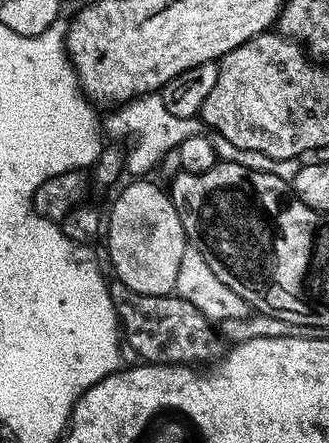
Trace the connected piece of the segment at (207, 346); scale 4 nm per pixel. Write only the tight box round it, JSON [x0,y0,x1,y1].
[109,282,226,366]

